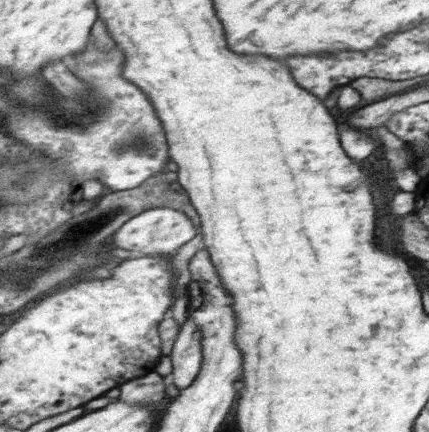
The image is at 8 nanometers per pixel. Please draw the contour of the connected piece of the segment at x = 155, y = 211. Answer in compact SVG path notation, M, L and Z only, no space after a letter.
M153 207L124 223L110 241L120 249L128 249L128 252L140 251L146 256L157 256L169 255L172 251L180 249L182 245L186 245L188 241L192 241L194 237L196 237L196 227L192 219L186 217L184 211L170 207Z

